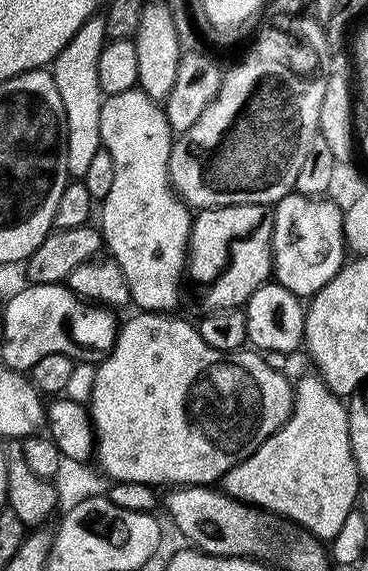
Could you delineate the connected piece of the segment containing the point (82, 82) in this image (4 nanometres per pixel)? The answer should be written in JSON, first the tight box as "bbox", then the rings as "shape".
{"bbox":[49,16,108,180],"shape":[[[96,16],[85,20],[85,24],[77,28],[77,36],[73,36],[73,40],[69,40],[65,48],[61,48],[61,52],[49,66],[63,105],[67,172],[75,180],[81,180],[85,172],[89,172],[93,156],[97,156],[97,152],[103,146],[101,108],[105,95],[101,88],[101,80],[97,76],[97,64],[101,61],[101,52],[108,41],[106,17]]]}

